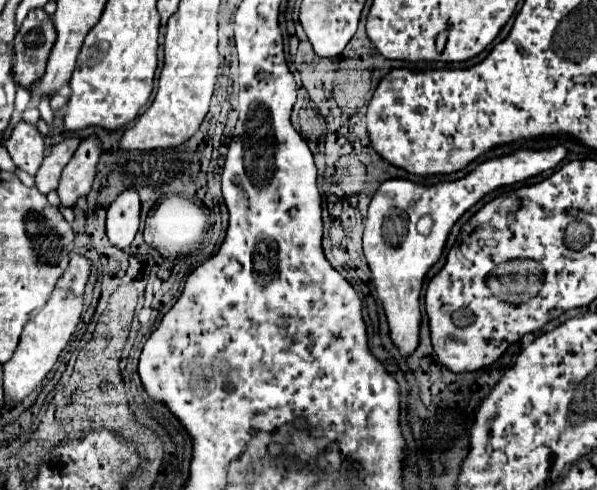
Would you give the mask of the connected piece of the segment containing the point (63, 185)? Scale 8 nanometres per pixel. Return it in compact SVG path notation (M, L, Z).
M90 135L82 139L80 147L64 167L58 183L58 195L62 205L72 207L80 195L88 195L100 155L102 155L102 147L98 135Z

